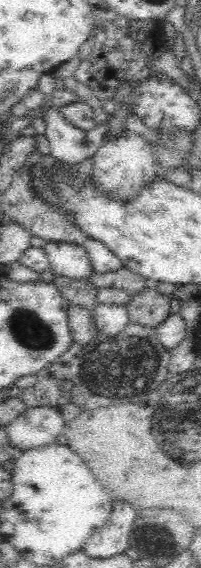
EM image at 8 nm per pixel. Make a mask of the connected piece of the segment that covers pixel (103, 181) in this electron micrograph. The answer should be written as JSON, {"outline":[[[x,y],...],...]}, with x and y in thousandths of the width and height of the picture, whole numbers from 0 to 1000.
{"outline":[[[622,231],[607,239],[572,238],[527,245],[473,273],[458,273],[458,320],[527,343],[557,343],[572,350],[652,350],[701,336],[701,329],[736,317],[781,310],[766,261],[711,239],[652,231]]]}

